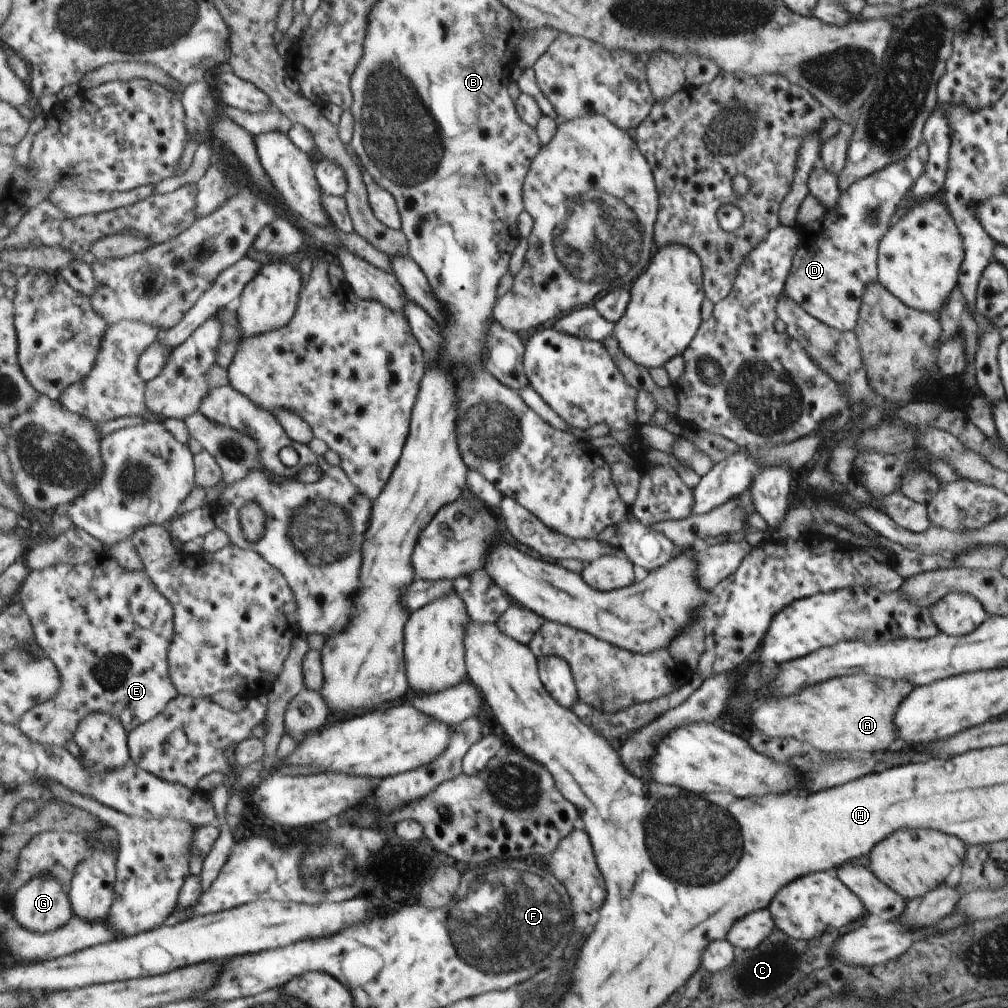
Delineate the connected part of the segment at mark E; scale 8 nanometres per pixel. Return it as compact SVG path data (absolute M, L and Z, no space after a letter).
M104 553L84 564L55 564L55 566L49 566L45 570L31 571L25 583L20 588L20 591L17 593L16 598L23 604L26 608L27 615L30 616L37 643L43 648L46 657L51 658L53 663L58 667L63 680L62 692L55 699L37 705L19 719L21 732L25 733L25 736L31 738L33 742L38 742L39 744L43 744L43 746L63 747L69 740L74 739L76 731L79 729L79 722L82 722L83 718L95 712L103 712L119 718L123 722L127 733L131 733L135 728L150 722L153 718L162 714L163 710L166 710L167 706L180 694L178 688L171 681L170 660L168 659L171 642L174 642L175 637L174 607L166 595L155 586L153 580L145 571L127 570L116 559Z

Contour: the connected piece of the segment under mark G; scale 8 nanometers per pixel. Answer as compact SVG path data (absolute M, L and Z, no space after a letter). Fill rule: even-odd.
M49 876L34 878L21 890L18 890L13 907L14 924L41 934L62 929L75 915L69 892L63 888L57 879Z

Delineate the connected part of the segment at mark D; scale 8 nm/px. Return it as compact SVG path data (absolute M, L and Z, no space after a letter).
M912 150L907 158L868 174L842 191L837 208L825 212L819 222L809 224L805 236L814 244L798 246L782 295L786 294L819 322L838 331L852 331L857 324L862 294L878 276L878 242L888 231L890 218L908 196L924 164L916 150Z

